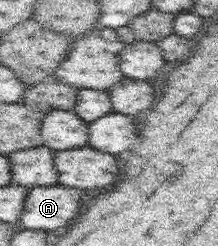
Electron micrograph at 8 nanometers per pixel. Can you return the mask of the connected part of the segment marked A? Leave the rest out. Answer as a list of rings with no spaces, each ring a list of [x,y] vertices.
[[[61,186],[29,188],[20,223],[31,230],[59,230],[81,210],[81,192]]]

